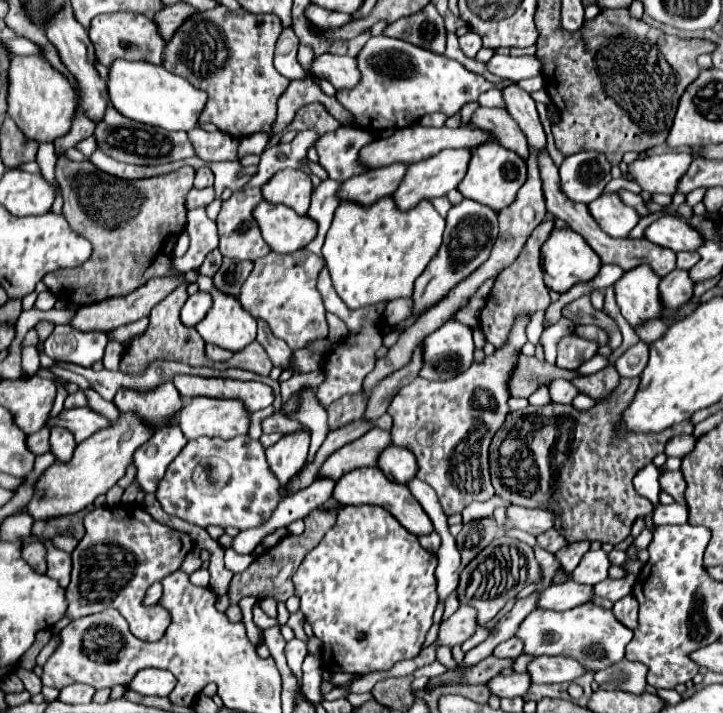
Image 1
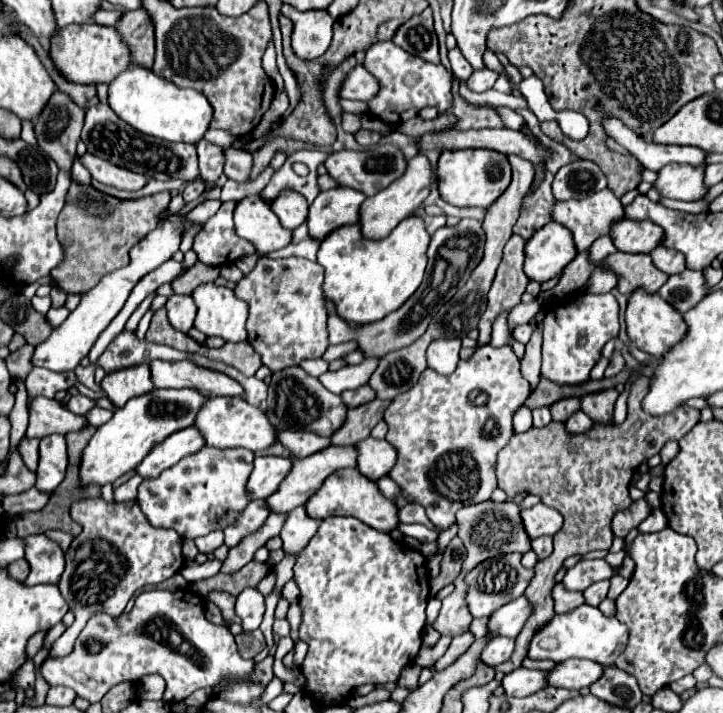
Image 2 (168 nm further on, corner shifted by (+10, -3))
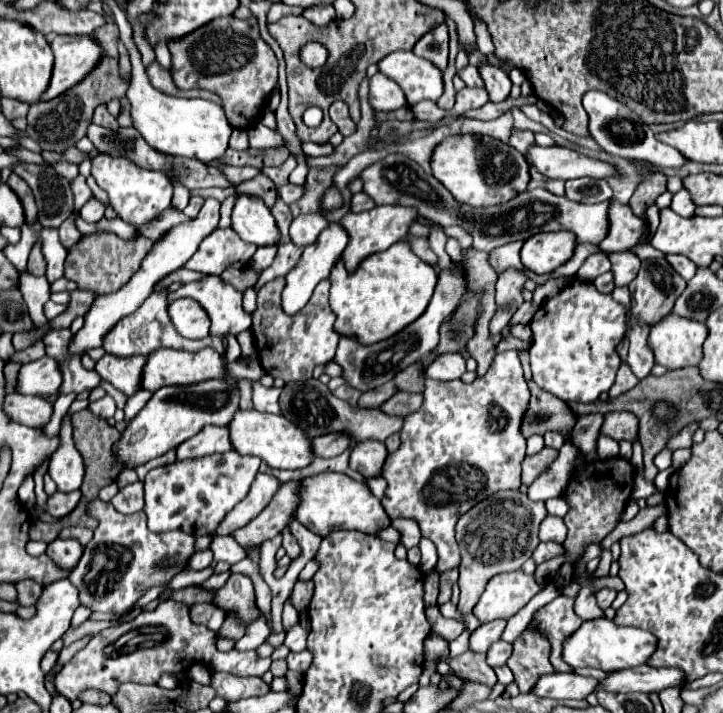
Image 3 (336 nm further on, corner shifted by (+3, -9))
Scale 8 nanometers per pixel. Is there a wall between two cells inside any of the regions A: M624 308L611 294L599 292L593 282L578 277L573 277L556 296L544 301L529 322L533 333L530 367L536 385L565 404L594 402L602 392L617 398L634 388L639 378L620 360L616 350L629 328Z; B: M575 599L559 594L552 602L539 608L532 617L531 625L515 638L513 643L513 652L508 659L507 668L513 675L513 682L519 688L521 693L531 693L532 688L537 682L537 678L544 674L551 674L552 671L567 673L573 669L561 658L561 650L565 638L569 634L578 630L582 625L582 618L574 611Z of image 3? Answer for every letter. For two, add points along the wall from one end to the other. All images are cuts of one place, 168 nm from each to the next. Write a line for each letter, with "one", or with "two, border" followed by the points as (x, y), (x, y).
A: two, border (623, 361), (616, 371), (613, 383), (606, 391)
B: two, border (532, 625), (536, 626), (550, 642), (549, 661), (554, 670)

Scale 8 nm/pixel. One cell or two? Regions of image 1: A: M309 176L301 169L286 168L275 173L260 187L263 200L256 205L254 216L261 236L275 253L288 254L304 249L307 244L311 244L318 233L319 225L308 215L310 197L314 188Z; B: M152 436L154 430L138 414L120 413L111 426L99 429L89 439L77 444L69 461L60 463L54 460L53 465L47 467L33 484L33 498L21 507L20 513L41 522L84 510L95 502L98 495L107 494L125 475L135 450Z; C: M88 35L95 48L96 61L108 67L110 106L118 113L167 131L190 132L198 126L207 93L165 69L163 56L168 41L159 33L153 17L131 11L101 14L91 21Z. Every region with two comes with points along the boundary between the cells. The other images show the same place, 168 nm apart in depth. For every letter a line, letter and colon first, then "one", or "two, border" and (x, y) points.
A: two, border (263, 200), (284, 204), (298, 214), (307, 214)
B: one
C: two, border (162, 66), (145, 60), (131, 61), (119, 58), (108, 68)

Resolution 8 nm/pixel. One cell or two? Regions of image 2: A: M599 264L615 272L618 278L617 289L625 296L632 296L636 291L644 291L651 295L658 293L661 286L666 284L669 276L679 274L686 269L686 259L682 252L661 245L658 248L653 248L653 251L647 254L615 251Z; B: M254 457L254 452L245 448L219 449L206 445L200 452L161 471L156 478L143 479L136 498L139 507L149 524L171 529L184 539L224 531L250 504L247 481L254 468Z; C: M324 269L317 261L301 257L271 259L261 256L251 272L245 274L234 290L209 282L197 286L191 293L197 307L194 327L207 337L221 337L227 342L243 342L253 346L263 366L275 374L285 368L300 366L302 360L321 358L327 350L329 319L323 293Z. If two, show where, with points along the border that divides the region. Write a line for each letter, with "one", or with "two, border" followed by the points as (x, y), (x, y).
A: two, border (650, 253), (652, 262), (669, 275)
B: one
C: two, border (234, 290), (234, 293), (248, 307), (245, 323), (246, 340)

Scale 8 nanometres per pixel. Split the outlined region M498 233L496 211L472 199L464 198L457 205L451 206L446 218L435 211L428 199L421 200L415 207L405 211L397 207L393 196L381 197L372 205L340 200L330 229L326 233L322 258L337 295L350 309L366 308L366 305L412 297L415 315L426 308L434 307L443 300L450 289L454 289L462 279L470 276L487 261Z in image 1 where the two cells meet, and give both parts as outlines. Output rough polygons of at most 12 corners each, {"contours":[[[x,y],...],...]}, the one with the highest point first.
{"contours":[[[340,200],[322,248],[350,309],[412,297],[446,218]],[[451,206],[441,246],[415,280],[413,314],[487,261],[498,214]]]}

